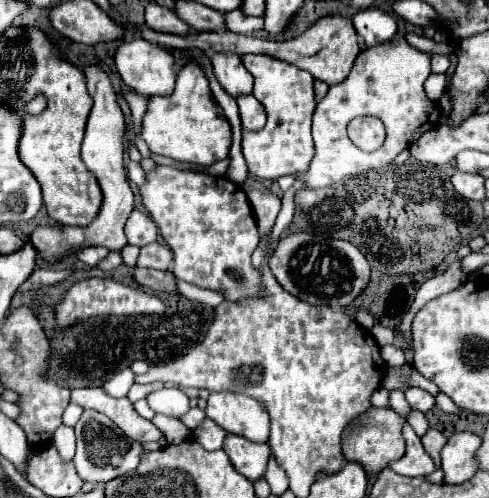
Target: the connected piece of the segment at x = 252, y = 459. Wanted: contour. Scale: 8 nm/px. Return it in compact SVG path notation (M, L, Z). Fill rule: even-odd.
M229 436L223 442L225 454L231 458L231 464L237 472L241 472L245 478L255 482L265 474L267 458L269 458L269 446L267 444L251 444L249 440L243 440L243 436Z

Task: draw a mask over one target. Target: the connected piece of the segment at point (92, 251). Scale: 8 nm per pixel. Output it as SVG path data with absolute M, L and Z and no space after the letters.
M93 246L93 248L85 248L77 254L77 258L89 266L97 266L105 256L109 254L107 248L99 248L99 246Z

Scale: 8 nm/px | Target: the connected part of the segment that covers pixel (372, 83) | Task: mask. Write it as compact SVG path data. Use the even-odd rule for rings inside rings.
M395 34L391 40L387 40L387 44L377 44L377 46L361 50L357 60L355 60L355 64L353 64L351 74L341 84L331 86L327 96L317 104L317 110L313 114L315 158L311 162L311 168L305 174L299 174L295 178L307 182L309 188L323 188L323 186L337 184L345 176L355 176L355 174L371 170L371 168L377 170L377 168L389 166L397 158L397 154L401 150L409 148L409 144L419 140L419 136L423 134L425 126L435 126L439 122L437 106L427 98L427 94L423 90L423 82L427 80L429 74L431 74L431 54L409 46L407 40L401 34ZM357 116L375 116L375 118L379 118L385 124L387 138L385 138L385 144L379 150L367 154L367 152L361 152L359 148L355 148L355 144L349 140L347 124L353 118L357 118Z

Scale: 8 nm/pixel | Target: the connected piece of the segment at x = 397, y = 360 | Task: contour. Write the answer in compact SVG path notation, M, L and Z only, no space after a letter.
M383 346L383 348L381 348L381 356L383 356L383 360L385 360L389 366L401 366L401 364L405 364L403 352L401 352L399 348L395 348L395 346Z

